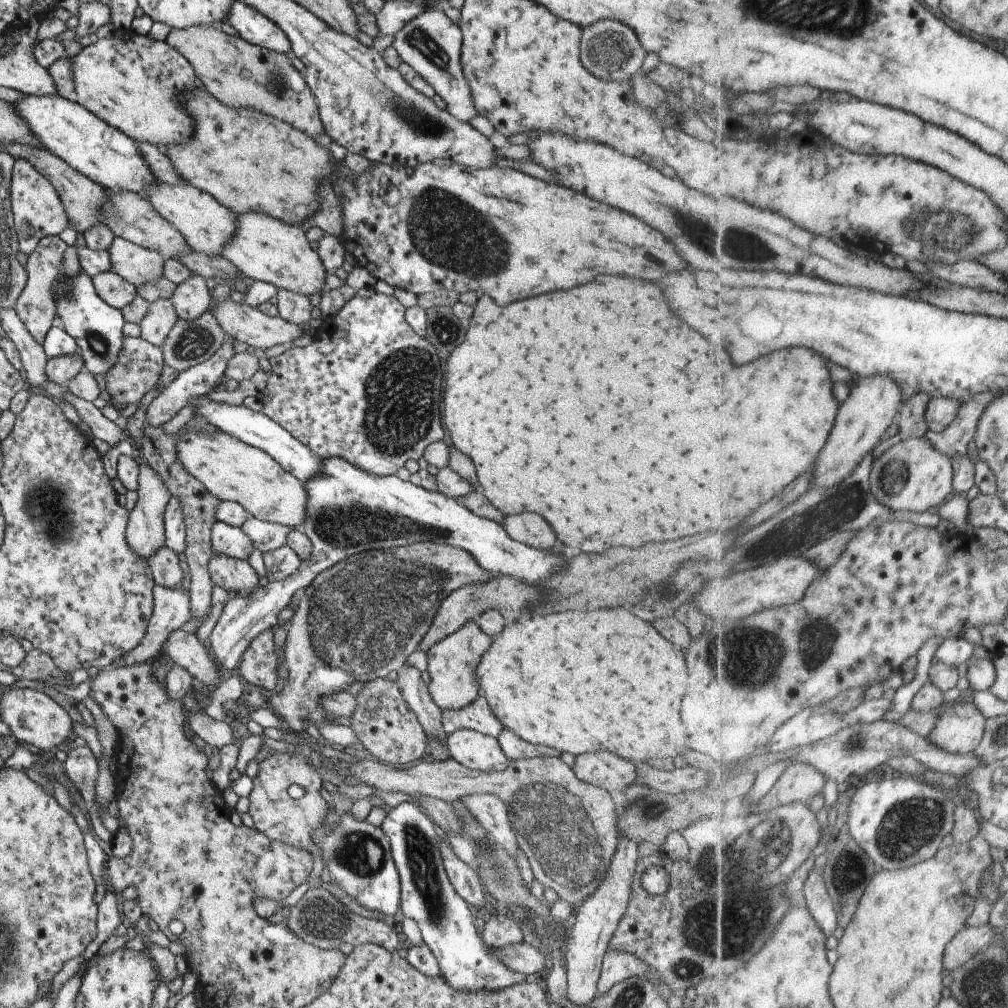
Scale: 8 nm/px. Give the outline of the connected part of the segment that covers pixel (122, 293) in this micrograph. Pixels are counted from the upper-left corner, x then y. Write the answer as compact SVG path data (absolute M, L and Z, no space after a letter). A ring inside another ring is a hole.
M105 271L92 277L95 294L114 309L121 310L133 300L136 290L117 273Z

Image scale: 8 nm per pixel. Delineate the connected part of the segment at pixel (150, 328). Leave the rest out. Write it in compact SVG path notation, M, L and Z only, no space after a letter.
M157 299L148 303L145 316L138 324L140 326L140 337L149 344L160 348L164 343L172 324L178 319L173 310L170 299Z

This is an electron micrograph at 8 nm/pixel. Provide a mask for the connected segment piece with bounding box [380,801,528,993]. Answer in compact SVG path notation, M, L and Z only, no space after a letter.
M403 801L395 807L386 808L386 816L383 817L380 827L388 840L389 850L398 872L400 884L400 914L413 919L420 930L422 941L433 953L439 965L439 976L443 977L452 989L458 991L469 991L476 993L478 990L487 989L494 991L503 987L519 984L528 979L524 974L519 974L509 970L504 964L495 960L485 944L483 944L480 935L473 926L473 911L468 904L453 890L444 868L440 855L440 842L438 838L440 833L432 822L430 817L421 809L415 806L415 803Z

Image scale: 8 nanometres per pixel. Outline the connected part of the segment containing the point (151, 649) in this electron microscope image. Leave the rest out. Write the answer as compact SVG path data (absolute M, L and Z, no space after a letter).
M159 585L152 588L152 613L147 621L145 634L141 637L140 643L126 652L121 658L127 665L147 663L160 652L161 646L167 640L169 634L178 629L181 624L185 624L190 619L189 601L187 592L182 592L180 586L168 589Z

